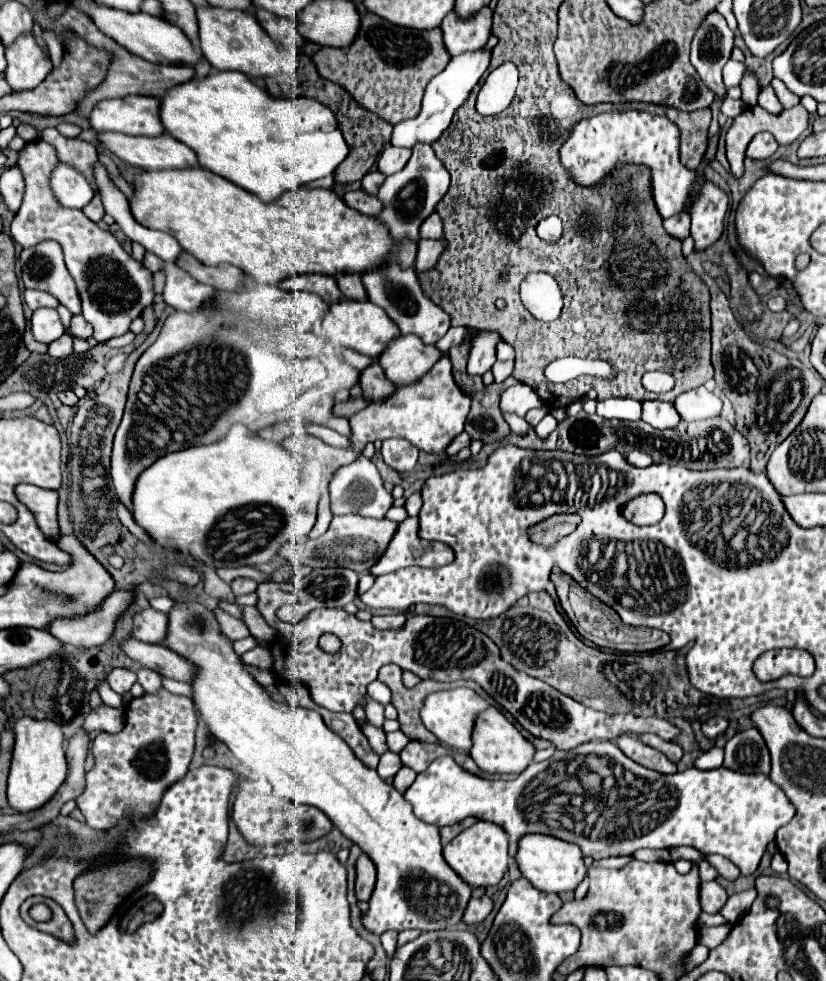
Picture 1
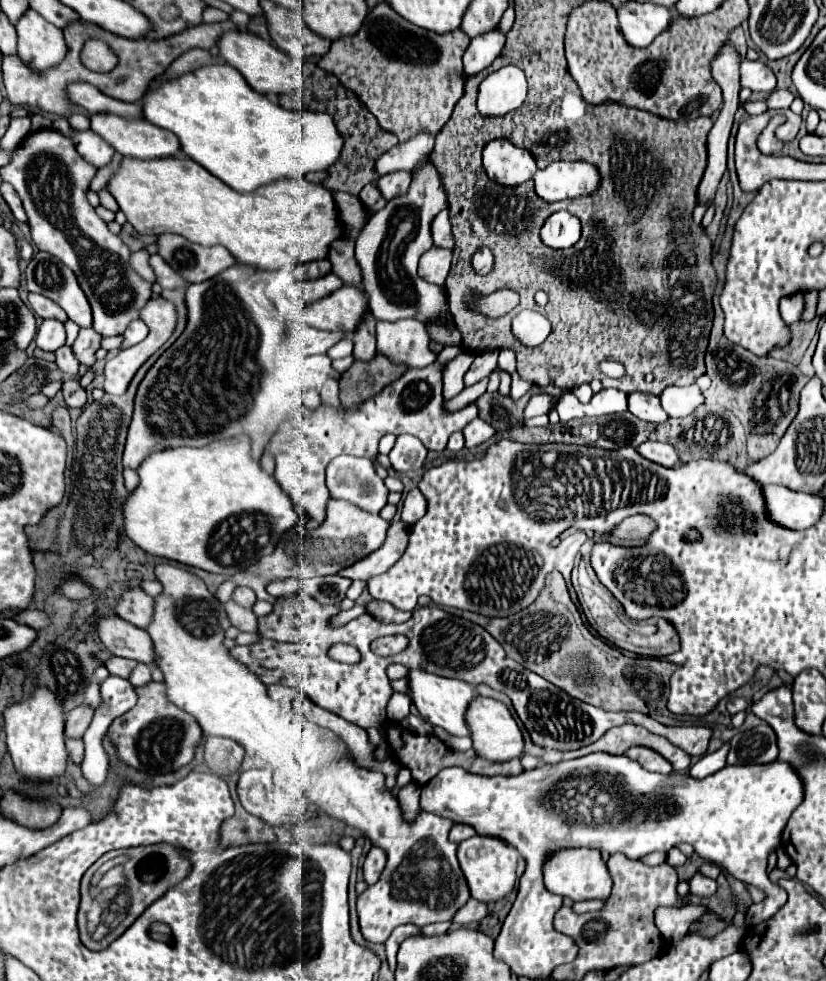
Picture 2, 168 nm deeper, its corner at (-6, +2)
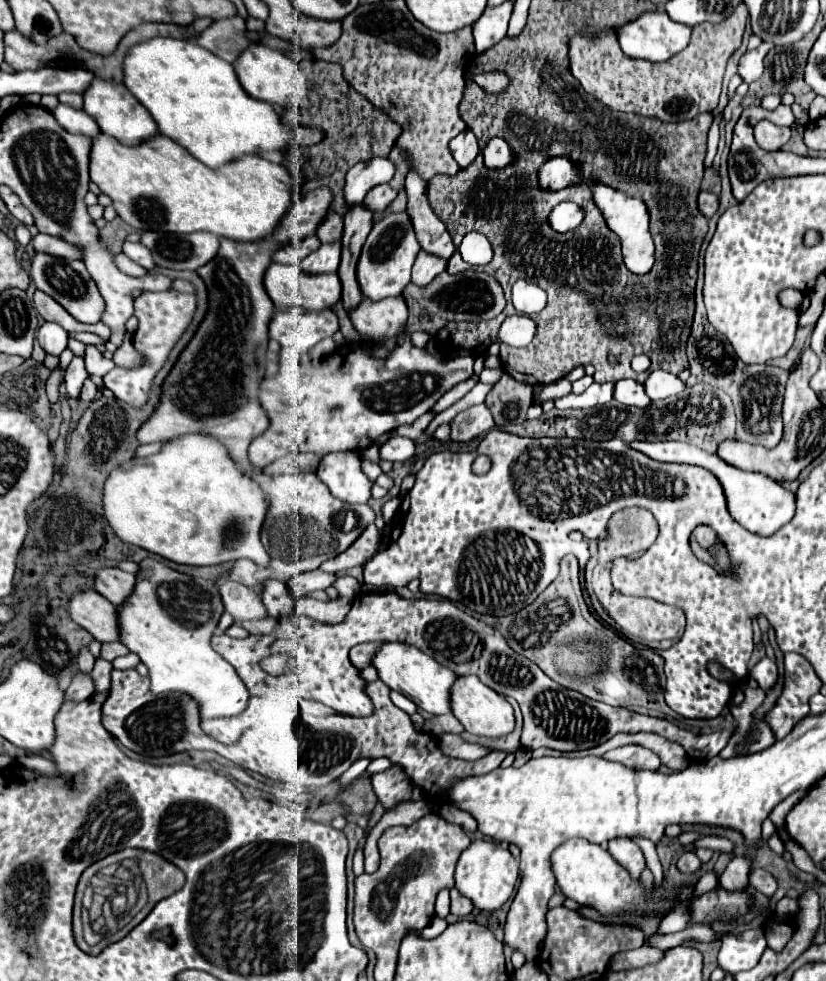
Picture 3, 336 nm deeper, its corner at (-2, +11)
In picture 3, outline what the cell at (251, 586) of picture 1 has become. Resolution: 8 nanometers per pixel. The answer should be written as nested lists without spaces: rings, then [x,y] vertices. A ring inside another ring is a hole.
[[[225,581],[219,585],[219,593],[223,597],[225,611],[235,617],[235,621],[243,619],[259,619],[265,617],[265,605],[261,597],[251,591],[249,587],[237,583],[237,581]]]

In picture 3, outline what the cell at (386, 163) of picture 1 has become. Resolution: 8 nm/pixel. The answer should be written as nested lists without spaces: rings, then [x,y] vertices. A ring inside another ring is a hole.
[[[383,183],[383,185],[375,185],[367,195],[365,195],[365,205],[371,209],[371,211],[385,211],[389,207],[389,203],[397,197],[397,191],[389,185],[389,183]]]

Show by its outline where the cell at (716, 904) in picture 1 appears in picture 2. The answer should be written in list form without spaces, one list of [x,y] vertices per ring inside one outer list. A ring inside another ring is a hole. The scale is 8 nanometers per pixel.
[[[695,872],[689,878],[689,892],[695,896],[711,896],[711,894],[715,894],[715,890],[717,890],[717,882],[703,876],[701,872]]]

